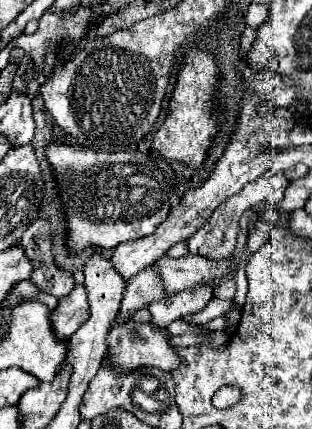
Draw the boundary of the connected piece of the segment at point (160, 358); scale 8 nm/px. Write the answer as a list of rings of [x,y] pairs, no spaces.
[[[124,323],[112,325],[112,331],[108,333],[108,355],[114,359],[116,369],[120,371],[132,371],[136,367],[158,367],[162,371],[176,371],[182,363],[182,357],[176,353],[176,347],[170,343],[172,335],[164,327],[154,327],[152,323]]]

